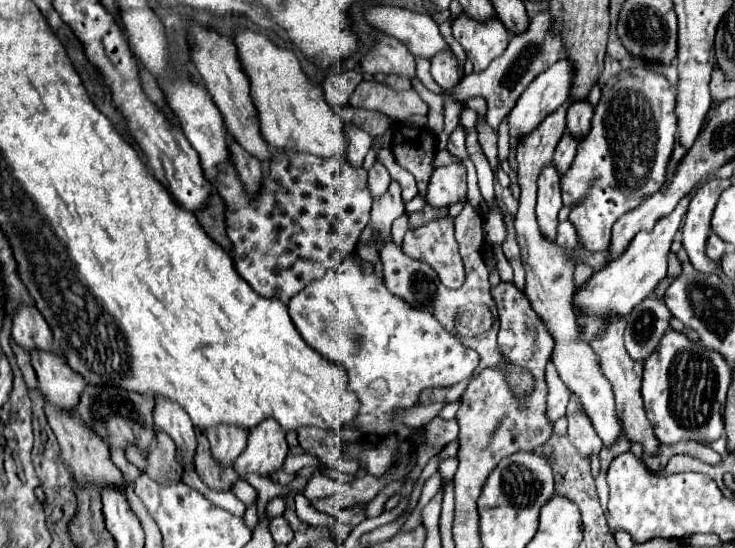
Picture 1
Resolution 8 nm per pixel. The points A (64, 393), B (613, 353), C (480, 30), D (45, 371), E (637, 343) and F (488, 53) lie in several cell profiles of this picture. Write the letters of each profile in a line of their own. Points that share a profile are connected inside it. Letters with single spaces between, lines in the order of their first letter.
A D
B
C F
E

